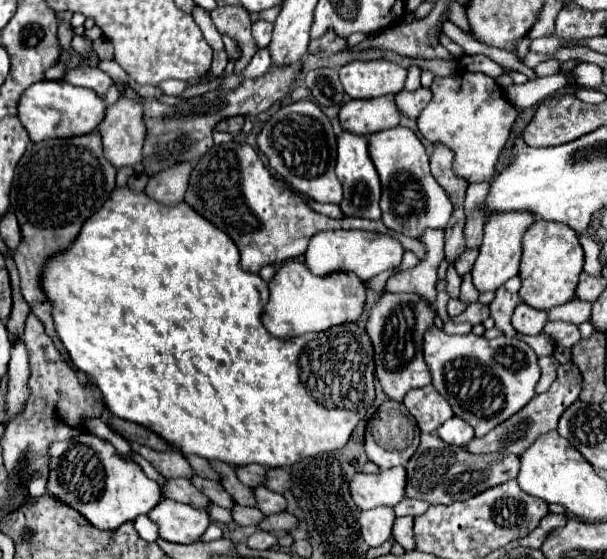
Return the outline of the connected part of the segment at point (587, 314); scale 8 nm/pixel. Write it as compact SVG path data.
M579 298L567 302L565 306L557 306L549 310L549 320L565 320L573 324L581 324L591 318L591 302L581 302Z

